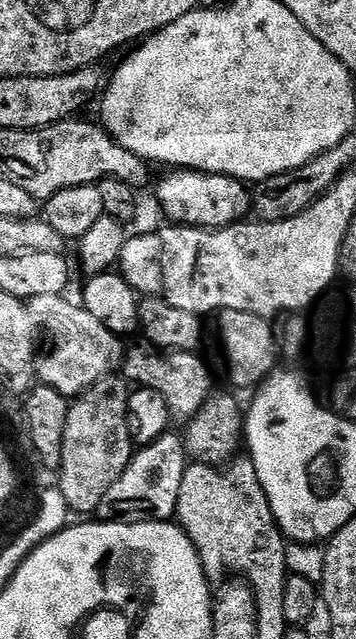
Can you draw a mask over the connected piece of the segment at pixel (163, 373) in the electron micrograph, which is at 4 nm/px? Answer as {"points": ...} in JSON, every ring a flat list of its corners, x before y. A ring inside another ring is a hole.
{"points":[[152,347,128,349,123,365,123,376,126,381,136,382,142,388,150,388,163,394,170,413,182,422,188,422,204,404,214,395,213,376,209,368,200,360,197,352,171,352,154,350]]}

